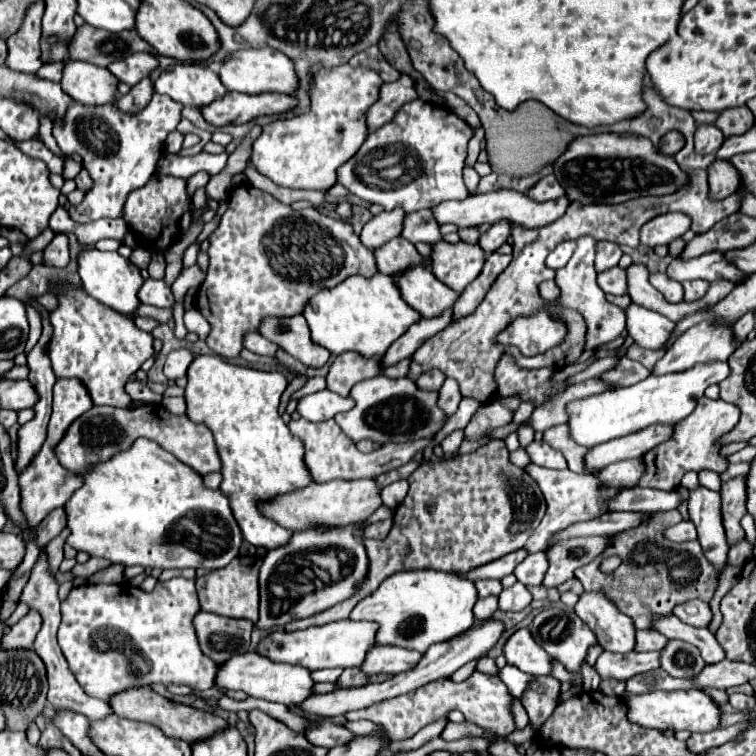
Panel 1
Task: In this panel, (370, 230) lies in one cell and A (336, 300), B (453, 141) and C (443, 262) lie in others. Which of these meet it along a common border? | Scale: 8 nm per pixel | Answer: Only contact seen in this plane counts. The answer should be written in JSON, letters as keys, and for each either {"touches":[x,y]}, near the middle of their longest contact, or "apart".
{"A":"apart","B":{"touches":[396,207]},"C":"apart"}

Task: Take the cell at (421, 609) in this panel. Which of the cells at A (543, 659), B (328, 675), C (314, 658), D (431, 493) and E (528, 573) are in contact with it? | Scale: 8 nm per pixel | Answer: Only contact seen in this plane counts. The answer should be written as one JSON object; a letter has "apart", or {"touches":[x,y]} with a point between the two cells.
{"A":"apart","B":"apart","C":{"touches":[371,621]},"D":{"touches":[396,573]},"E":"apart"}

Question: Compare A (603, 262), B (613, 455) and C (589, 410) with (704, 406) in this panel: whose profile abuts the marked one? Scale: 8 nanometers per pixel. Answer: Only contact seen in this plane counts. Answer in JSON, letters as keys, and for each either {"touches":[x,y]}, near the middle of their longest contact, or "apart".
{"A":"apart","B":{"touches":[663,442]},"C":{"touches":[691,412]}}

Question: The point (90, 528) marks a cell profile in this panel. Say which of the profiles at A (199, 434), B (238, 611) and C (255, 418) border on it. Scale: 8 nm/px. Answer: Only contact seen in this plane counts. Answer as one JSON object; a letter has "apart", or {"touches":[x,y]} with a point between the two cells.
{"A":{"touches":[153,441]},"B":{"touches":[225,566]},"C":{"touches":[232,512]}}

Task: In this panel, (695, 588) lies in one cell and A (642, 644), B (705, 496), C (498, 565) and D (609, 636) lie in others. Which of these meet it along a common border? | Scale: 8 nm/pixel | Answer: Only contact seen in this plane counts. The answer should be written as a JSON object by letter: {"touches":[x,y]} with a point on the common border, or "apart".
{"A":{"touches":[645,630]},"B":{"touches":[706,557]},"C":"apart","D":{"touches":[615,605]}}

